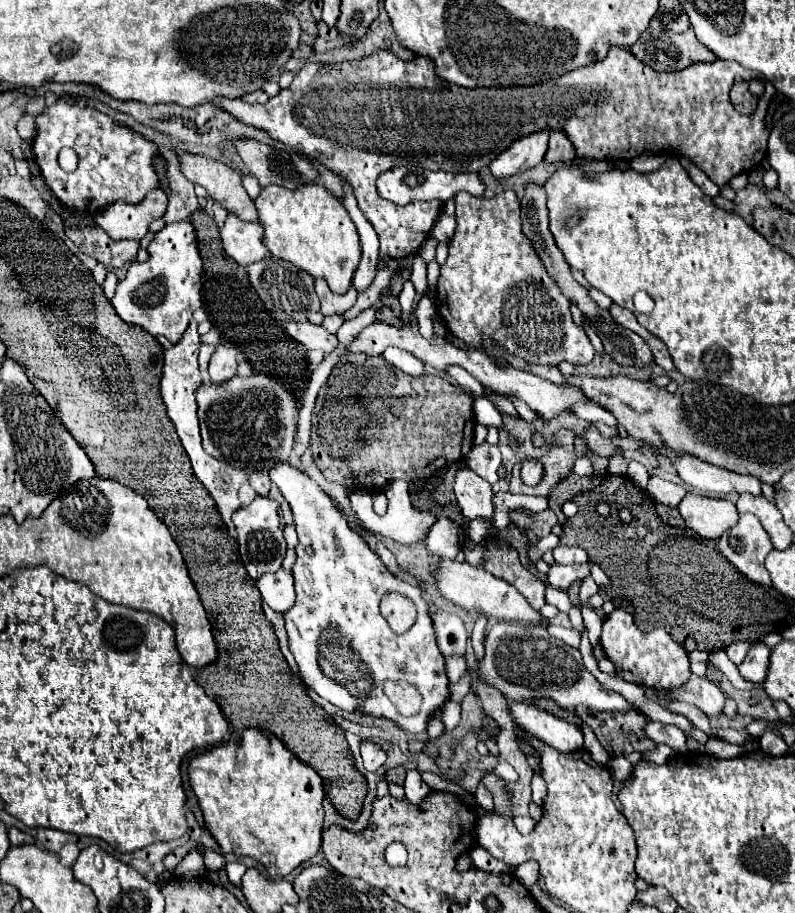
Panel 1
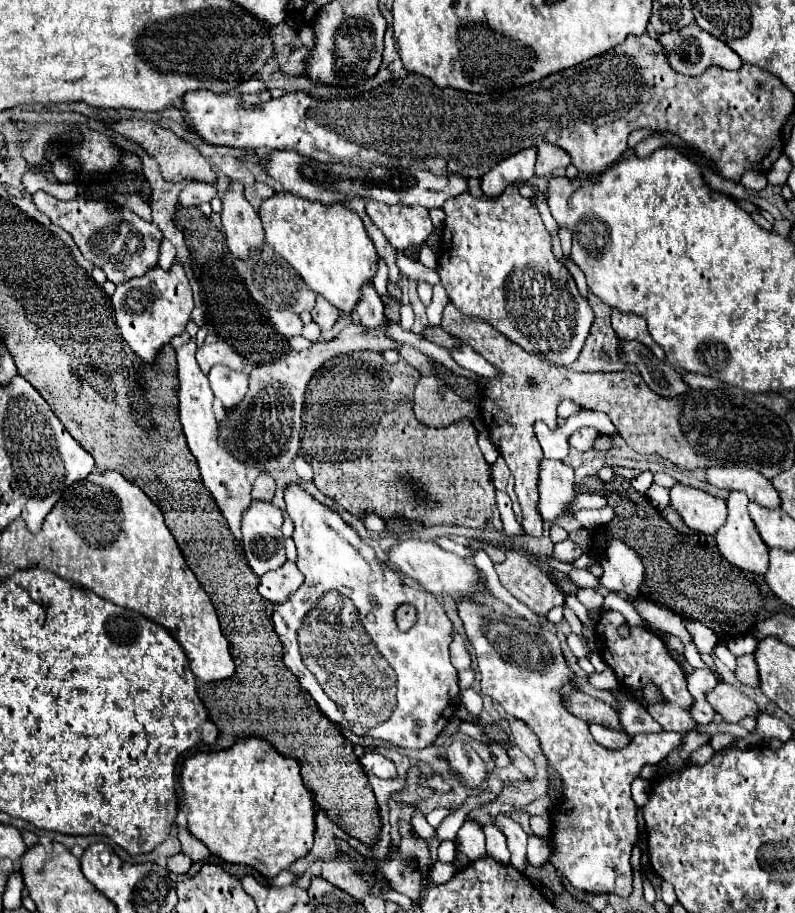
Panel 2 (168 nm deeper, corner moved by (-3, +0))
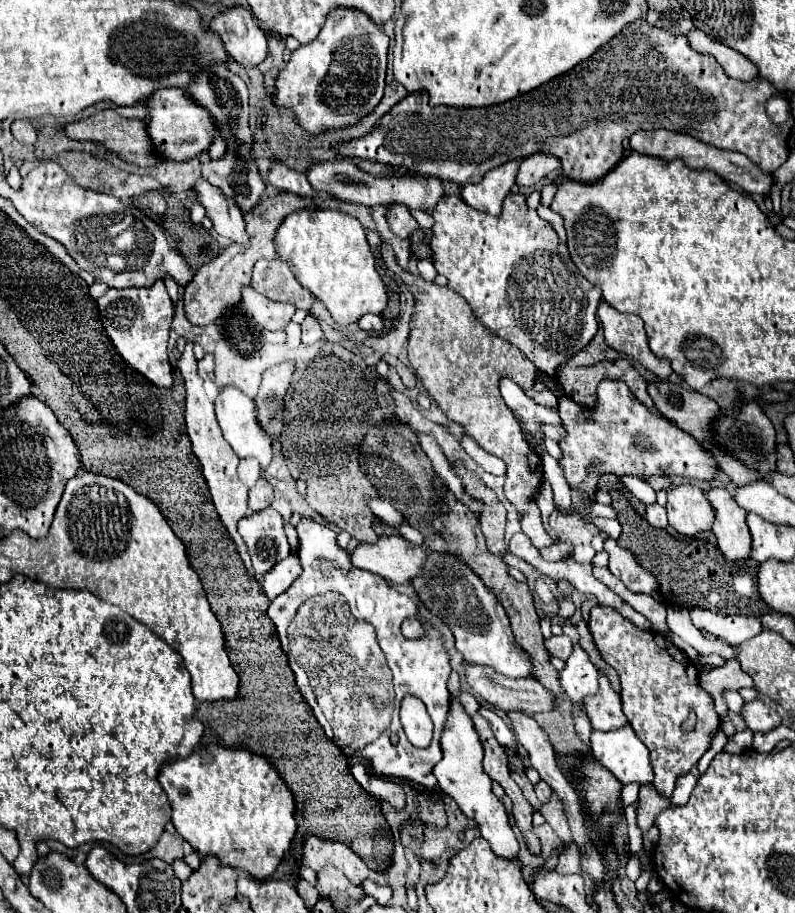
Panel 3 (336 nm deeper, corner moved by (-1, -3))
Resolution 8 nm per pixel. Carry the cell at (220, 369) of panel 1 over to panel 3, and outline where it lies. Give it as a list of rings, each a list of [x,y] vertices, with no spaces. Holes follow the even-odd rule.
[[[223,385],[219,389],[219,393],[217,393],[213,403],[215,403],[215,413],[217,413],[219,427],[223,431],[223,437],[233,447],[233,451],[239,457],[255,457],[261,463],[261,467],[265,469],[271,463],[273,449],[271,449],[269,435],[259,427],[259,423],[255,419],[255,405],[253,405],[253,401],[241,389],[237,389],[233,385]]]

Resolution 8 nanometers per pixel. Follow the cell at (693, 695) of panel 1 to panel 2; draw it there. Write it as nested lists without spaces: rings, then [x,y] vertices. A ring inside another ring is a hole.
[[[721,682],[709,692],[709,702],[717,714],[721,714],[727,722],[741,722],[745,716],[757,716],[759,706],[745,694],[741,694],[735,686]]]

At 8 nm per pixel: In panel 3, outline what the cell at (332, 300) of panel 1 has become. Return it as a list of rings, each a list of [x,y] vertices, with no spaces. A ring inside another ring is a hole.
[[[311,313],[301,323],[301,329],[303,329],[303,345],[311,345],[311,343],[323,339],[323,329],[321,329],[317,317]]]

